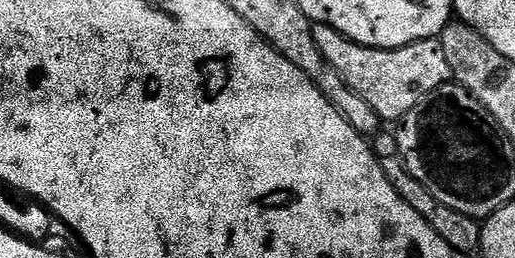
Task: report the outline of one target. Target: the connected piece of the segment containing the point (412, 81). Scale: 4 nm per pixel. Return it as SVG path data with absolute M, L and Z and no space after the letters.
M316 24L312 31L318 52L326 56L338 76L342 76L348 87L362 96L362 100L366 100L366 104L370 104L370 108L374 108L374 112L378 112L385 123L399 123L410 112L410 108L418 104L418 100L430 96L430 92L439 86L449 85L452 78L450 64L446 64L446 52L442 52L442 44L437 39L427 38L397 50L379 50L373 46L359 46L329 26Z

